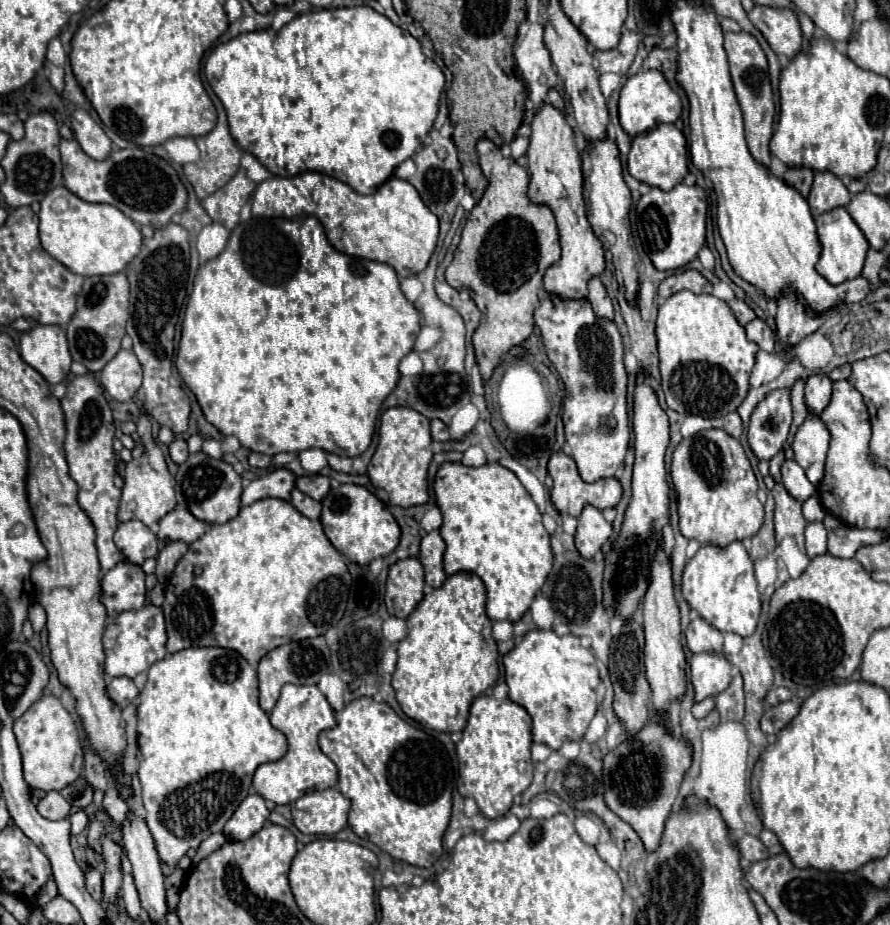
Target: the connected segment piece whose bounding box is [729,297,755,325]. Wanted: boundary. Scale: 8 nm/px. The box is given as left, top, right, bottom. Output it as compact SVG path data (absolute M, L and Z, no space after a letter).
M731 299L729 301L729 305L731 305L731 309L733 309L733 313L737 315L737 321L741 323L741 325L745 325L745 323L749 323L749 321L753 321L753 317L755 317L755 313L753 313L753 309L745 303L745 301L741 301L741 299Z

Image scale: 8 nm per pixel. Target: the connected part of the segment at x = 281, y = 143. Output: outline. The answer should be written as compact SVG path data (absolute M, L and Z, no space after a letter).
M341 7L341 9L309 11L309 13L297 15L281 31L265 29L265 31L243 33L243 35L231 39L229 43L217 45L211 51L211 55L205 61L205 77L227 111L229 129L233 133L235 141L239 143L239 147L243 151L255 155L273 175L293 177L293 175L299 175L305 171L317 171L317 173L325 173L329 177L335 177L335 179L347 183L351 189L355 189L361 195L373 193L383 181L387 181L395 173L395 169L405 159L409 159L417 151L417 147L421 147L421 143L425 141L427 133L433 127L441 95L445 88L445 75L443 75L441 67L435 61L429 61L429 57L423 53L419 41L371 7Z

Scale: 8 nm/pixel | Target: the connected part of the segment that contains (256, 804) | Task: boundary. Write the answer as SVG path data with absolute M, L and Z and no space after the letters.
M257 793L245 797L245 801L237 807L233 817L225 823L227 841L245 841L255 835L269 819L269 809L265 807L265 799Z

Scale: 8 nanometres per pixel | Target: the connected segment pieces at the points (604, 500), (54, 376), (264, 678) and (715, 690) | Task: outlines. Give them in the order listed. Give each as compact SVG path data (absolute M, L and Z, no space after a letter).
M557 451L551 455L549 459L549 475L553 477L553 489L551 489L551 501L555 503L557 511L559 513L567 513L567 515L573 515L573 517L579 517L581 515L581 509L585 503L591 503L593 507L597 509L607 509L607 507L615 507L621 499L621 483L615 479L615 477L609 477L609 479L599 479L595 483L585 483L581 477L579 477L579 471L577 471L577 465L575 461L565 455L563 451Z
M35 323L21 335L19 353L23 361L39 371L49 383L61 383L69 375L71 357L65 331L59 325Z
M315 637L315 639L303 639L303 641L293 641L281 647L275 647L273 651L269 651L257 667L259 673L259 705L261 709L269 715L271 709L275 707L277 699L279 699L279 691L283 685L293 683L293 685L311 685L317 683L321 679L323 673L327 673L329 667L329 647L325 643L323 637Z
M693 653L689 667L697 701L703 701L709 695L719 695L731 681L733 665L721 653Z

